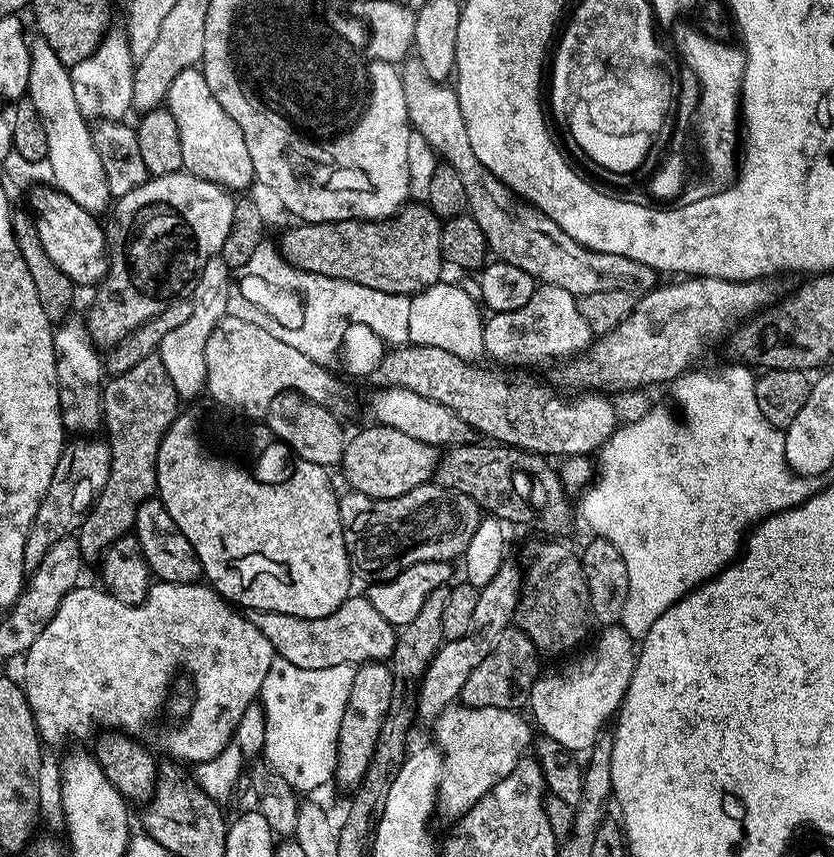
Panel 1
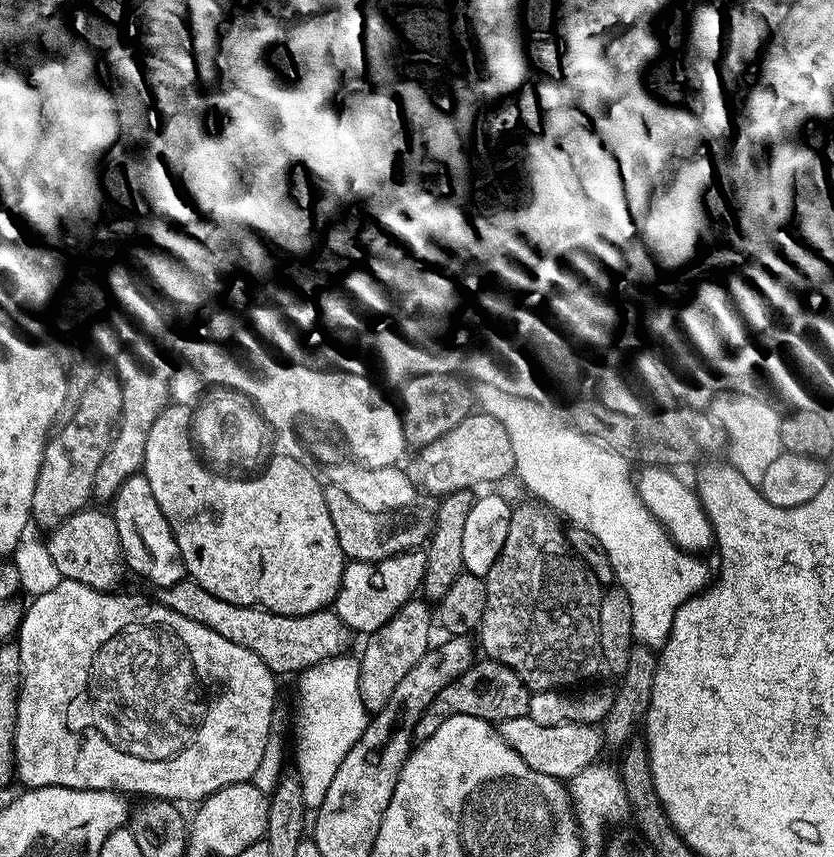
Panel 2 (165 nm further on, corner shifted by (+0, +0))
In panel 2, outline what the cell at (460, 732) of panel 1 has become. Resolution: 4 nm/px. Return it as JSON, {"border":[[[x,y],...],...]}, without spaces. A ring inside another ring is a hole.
{"border":[[[519,716],[509,720],[501,720],[498,734],[535,772],[554,776],[557,780],[567,782],[578,774],[583,767],[597,763],[602,747],[602,736],[590,724],[555,724],[554,726],[538,726],[528,716]]]}

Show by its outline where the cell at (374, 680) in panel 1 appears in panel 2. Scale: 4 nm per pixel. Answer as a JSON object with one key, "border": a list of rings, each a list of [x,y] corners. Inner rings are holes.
{"border":[[[413,598],[408,600],[395,614],[385,622],[376,632],[367,637],[364,644],[364,653],[359,653],[360,661],[360,693],[362,694],[362,706],[375,714],[390,702],[390,694],[418,666],[418,662],[427,654],[430,641],[428,635],[434,629],[434,612],[423,599]]]}

